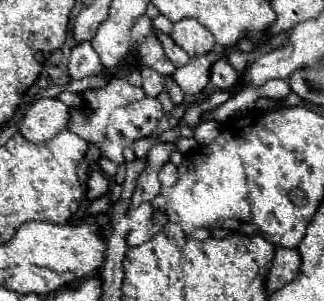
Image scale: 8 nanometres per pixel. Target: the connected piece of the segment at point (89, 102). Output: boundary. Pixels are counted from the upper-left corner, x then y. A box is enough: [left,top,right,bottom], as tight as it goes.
[67,76,131,164]

